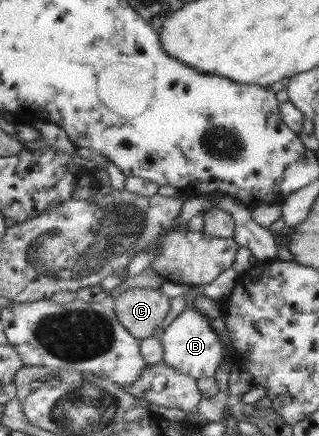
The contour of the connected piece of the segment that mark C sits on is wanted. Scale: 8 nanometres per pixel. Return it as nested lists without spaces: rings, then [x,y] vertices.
[[[130,287],[114,298],[112,305],[120,322],[138,339],[152,337],[167,319],[172,298],[159,289]]]

